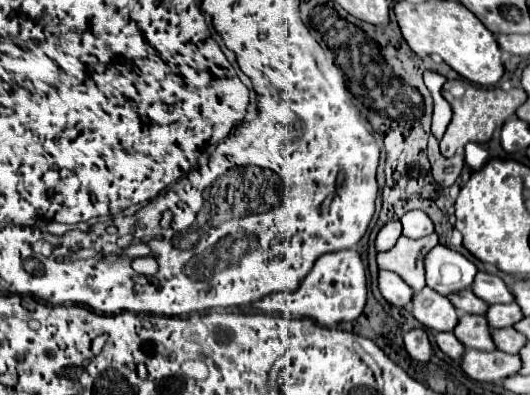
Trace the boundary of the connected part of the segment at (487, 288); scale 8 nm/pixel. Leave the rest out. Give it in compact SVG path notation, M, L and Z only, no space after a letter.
M479 273L475 275L475 283L471 285L471 291L483 299L489 305L495 303L511 303L513 295L507 289L507 285L497 277L497 275L489 275L489 273Z

